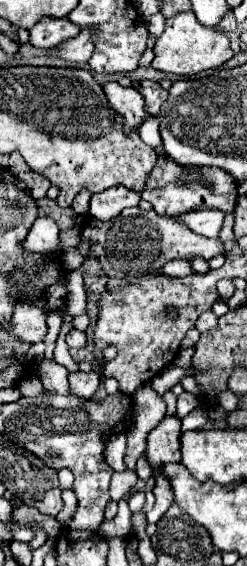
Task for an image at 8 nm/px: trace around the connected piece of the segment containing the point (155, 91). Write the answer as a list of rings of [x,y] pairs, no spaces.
[[[148,80],[138,82],[138,84],[136,84],[136,90],[138,90],[138,92],[144,96],[144,100],[146,100],[146,112],[148,112],[150,116],[156,116],[158,110],[160,110],[160,106],[164,104],[164,100],[166,100],[166,96],[168,96],[168,90],[164,90],[158,82],[148,82]]]

